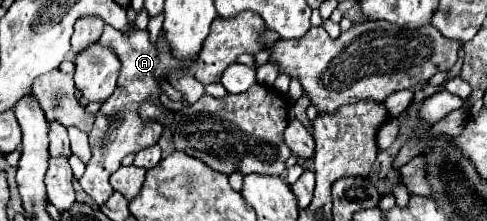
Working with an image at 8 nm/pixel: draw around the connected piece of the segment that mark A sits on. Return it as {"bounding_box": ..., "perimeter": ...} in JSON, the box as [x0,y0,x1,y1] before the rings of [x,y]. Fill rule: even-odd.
{"bounding_box":[79,21,189,205],"perimeter":[[[129,21],[129,31],[115,31],[113,27],[105,27],[99,43],[103,47],[111,47],[115,55],[119,55],[121,61],[121,73],[117,79],[115,93],[101,105],[97,117],[95,117],[95,129],[89,133],[91,143],[91,159],[85,165],[85,173],[79,179],[81,189],[91,195],[99,205],[107,201],[107,197],[113,193],[113,187],[109,185],[109,175],[121,167],[121,159],[129,153],[137,153],[143,147],[151,147],[159,141],[163,125],[161,123],[143,123],[139,119],[139,107],[147,103],[147,99],[155,99],[155,103],[161,103],[163,83],[167,81],[169,71],[189,71],[187,67],[181,67],[177,59],[167,51],[167,39],[163,39],[163,31],[157,39],[157,43],[151,43],[149,31],[141,31],[135,27],[135,23]]]}

